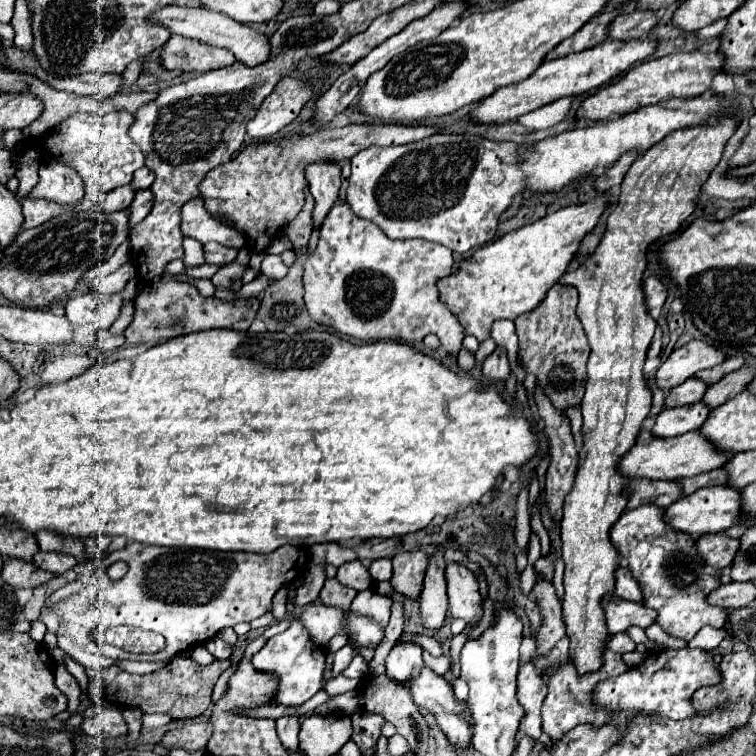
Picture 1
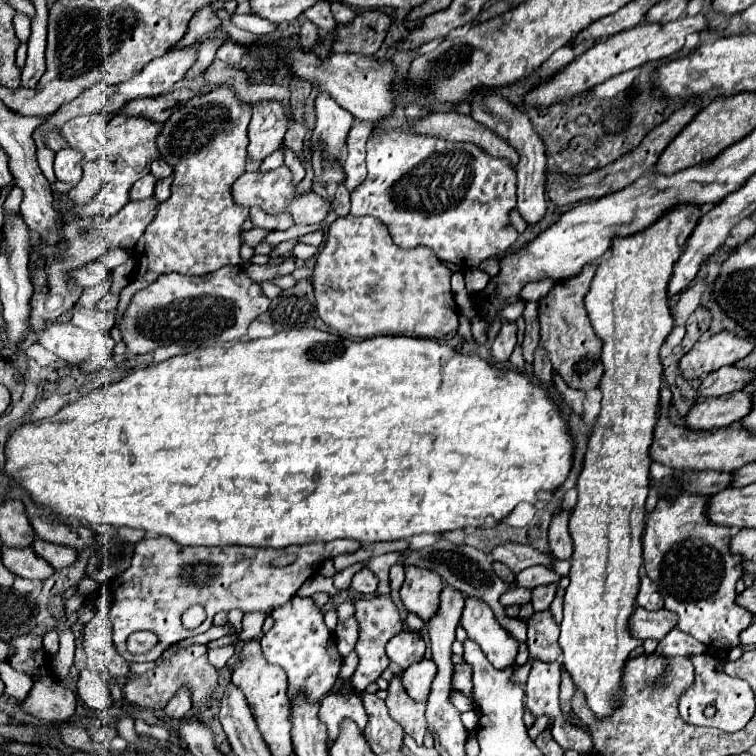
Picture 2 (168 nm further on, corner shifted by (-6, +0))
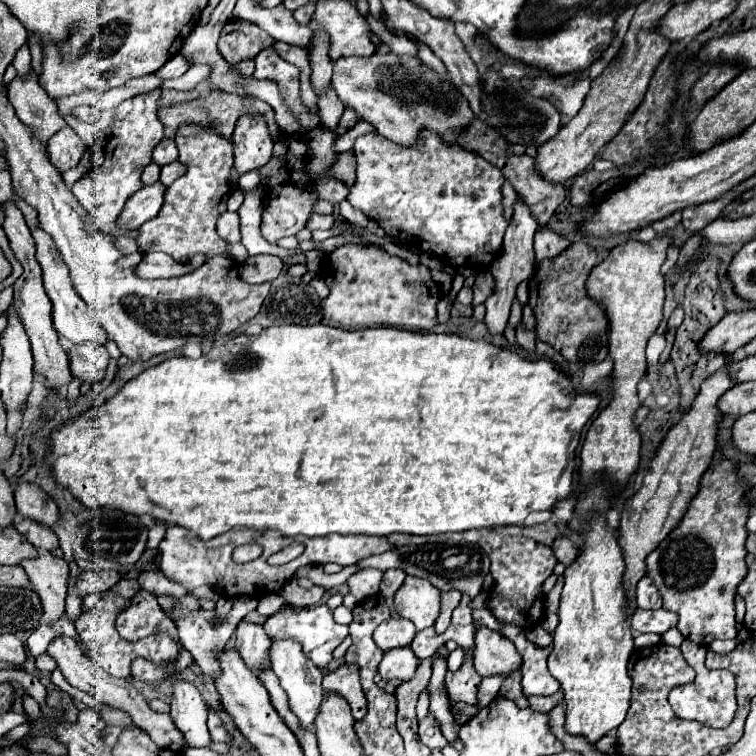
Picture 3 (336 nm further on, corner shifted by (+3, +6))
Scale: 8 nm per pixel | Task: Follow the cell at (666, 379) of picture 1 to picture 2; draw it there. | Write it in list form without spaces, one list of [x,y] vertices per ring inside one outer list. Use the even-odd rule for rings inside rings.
[[[719,332],[693,344],[693,348],[679,360],[679,372],[685,380],[697,380],[713,370],[731,366],[753,350],[749,340],[741,340],[731,332]]]

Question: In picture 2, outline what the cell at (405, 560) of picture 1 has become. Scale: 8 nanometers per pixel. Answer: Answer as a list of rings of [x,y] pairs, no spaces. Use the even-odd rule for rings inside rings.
[[[405,566],[405,582],[401,586],[401,600],[409,612],[415,612],[425,622],[437,612],[439,592],[443,582],[435,572],[427,572],[427,568]]]

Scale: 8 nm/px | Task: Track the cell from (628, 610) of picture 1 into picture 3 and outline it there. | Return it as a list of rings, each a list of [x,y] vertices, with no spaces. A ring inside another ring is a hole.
[[[636,610],[632,614],[632,628],[638,632],[654,632],[664,634],[666,630],[678,624],[678,614],[668,610]]]

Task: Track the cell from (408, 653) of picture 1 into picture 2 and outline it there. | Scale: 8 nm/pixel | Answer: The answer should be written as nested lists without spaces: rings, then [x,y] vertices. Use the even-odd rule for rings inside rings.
[[[403,630],[397,636],[393,636],[387,644],[387,656],[393,664],[397,664],[401,670],[409,668],[411,664],[417,664],[423,660],[425,654],[425,642],[421,636],[415,636],[419,632]]]

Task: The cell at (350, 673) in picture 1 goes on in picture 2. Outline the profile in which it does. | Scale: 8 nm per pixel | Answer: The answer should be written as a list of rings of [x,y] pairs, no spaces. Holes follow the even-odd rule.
[[[351,652],[351,656],[347,656],[347,658],[343,658],[343,666],[341,666],[341,678],[349,678],[353,672],[355,672],[355,668],[357,668],[357,654],[355,652]]]

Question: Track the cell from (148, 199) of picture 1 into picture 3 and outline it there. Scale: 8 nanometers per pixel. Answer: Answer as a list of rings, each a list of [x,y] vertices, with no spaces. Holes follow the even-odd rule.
[[[174,162],[174,164],[166,164],[164,168],[162,168],[162,174],[160,174],[160,182],[164,184],[164,186],[170,186],[174,180],[178,180],[182,174],[186,172],[186,166],[182,166],[182,162]]]

